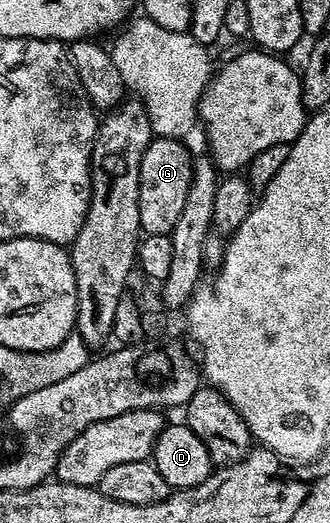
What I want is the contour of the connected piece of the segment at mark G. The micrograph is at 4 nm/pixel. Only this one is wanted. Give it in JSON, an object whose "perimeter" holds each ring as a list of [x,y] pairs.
{"perimeter":[[[153,136],[152,142],[146,147],[146,155],[142,155],[138,215],[141,230],[147,235],[171,234],[174,223],[178,223],[178,215],[182,215],[194,164],[193,154],[188,154],[184,144],[183,140],[174,137]]]}

